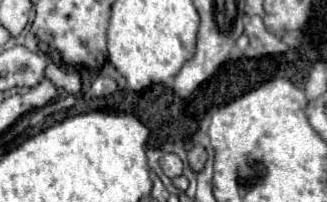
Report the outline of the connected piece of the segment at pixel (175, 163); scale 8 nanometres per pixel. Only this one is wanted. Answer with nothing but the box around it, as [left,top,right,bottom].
[161,153,183,177]

